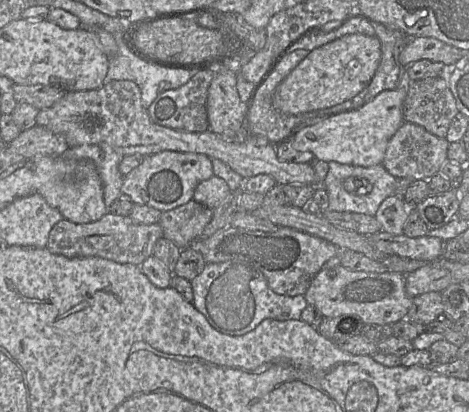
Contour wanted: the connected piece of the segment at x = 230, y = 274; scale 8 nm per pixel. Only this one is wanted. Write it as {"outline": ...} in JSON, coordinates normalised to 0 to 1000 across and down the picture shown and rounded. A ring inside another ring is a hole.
{"outline":[[[503,636],[439,638],[433,658],[405,682],[414,745],[467,806],[512,816],[565,774],[638,777],[657,740],[648,716],[610,718],[586,711],[550,655]]]}

